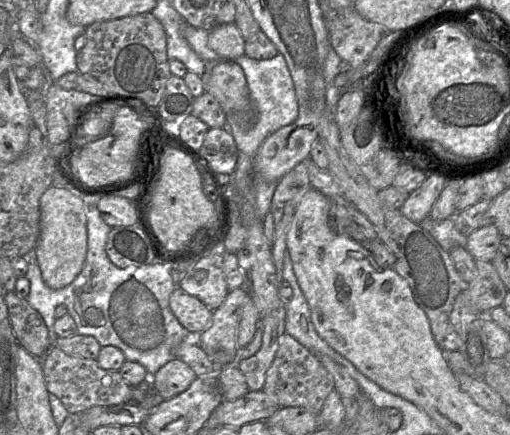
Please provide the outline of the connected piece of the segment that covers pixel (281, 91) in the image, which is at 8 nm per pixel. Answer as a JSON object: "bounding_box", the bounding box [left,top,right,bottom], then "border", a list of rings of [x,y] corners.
{"bounding_box":[229,53,298,157],"border":[[[281,53],[271,59],[256,60],[245,54],[233,60],[245,75],[249,96],[256,110],[256,122],[252,127],[240,125],[237,118],[230,115],[229,132],[234,138],[238,152],[253,157],[263,141],[278,129],[293,123],[298,116],[298,103],[294,84]]]}

